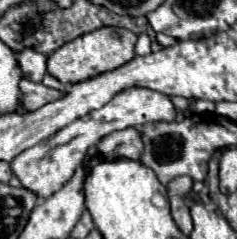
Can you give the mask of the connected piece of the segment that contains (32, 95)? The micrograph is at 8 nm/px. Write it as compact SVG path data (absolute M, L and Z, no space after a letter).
M22 80L20 88L24 94L22 102L24 102L26 110L38 110L48 102L56 102L56 100L66 96L66 92L62 92L62 90L54 90L54 88L48 88L44 84L36 84L30 80Z

